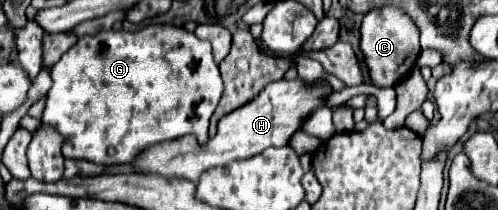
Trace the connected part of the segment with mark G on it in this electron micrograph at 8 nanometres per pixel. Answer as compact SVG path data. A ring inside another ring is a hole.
M146 25L138 31L100 31L96 35L84 35L76 41L76 45L72 49L68 49L60 61L52 67L52 89L46 93L48 95L48 101L46 101L46 109L44 109L44 115L42 115L42 121L44 123L50 123L50 125L56 125L58 131L62 133L62 137L66 137L64 145L62 145L62 153L64 157L70 157L70 159L86 159L86 161L92 161L92 163L100 163L100 165L112 165L112 163L130 163L136 153L140 153L144 147L148 145L154 145L158 141L166 141L166 139L176 139L176 137L182 137L182 135L188 135L188 133L194 133L198 137L198 143L206 143L208 141L208 121L220 101L220 95L222 95L222 89L224 89L224 83L222 83L222 75L220 75L220 69L218 65L214 63L212 59L212 47L208 41L200 41L194 33L188 33L184 27L176 27L176 25ZM114 149L116 153L114 155L108 155L108 151Z

